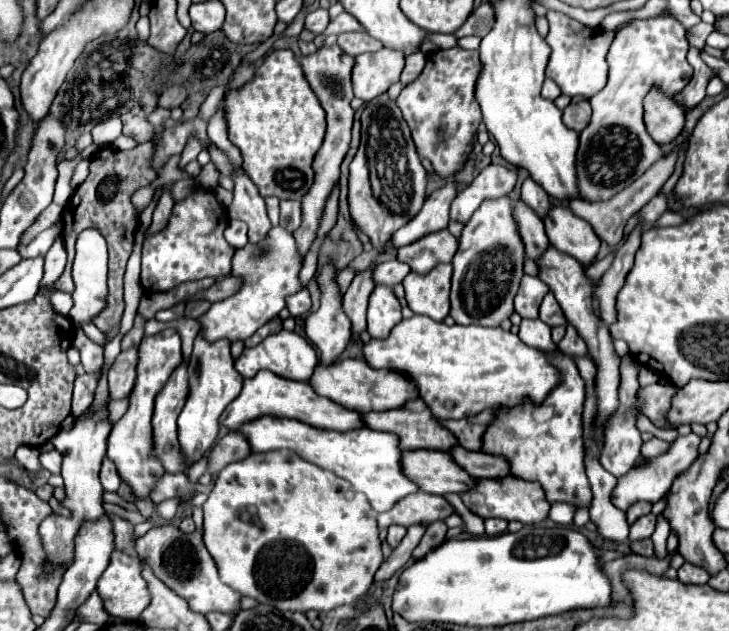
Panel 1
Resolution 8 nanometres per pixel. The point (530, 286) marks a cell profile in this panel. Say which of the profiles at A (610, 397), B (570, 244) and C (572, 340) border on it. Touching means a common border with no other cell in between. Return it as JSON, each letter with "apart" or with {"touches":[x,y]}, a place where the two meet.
{"A":{"touches":[544,282]},"B":"apart","C":"apart"}

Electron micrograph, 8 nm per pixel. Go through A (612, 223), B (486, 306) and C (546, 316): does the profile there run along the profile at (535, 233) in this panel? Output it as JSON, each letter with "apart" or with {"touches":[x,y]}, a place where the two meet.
{"A":"apart","B":{"touches":[517,230]},"C":"apart"}

